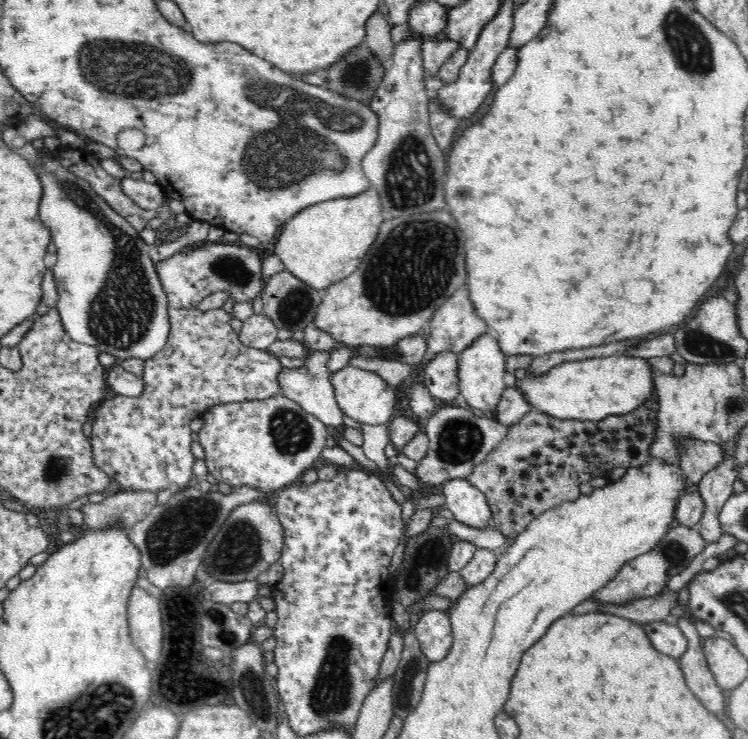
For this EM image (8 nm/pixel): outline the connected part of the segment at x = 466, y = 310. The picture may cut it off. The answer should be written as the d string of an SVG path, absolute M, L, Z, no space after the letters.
M467 285L458 286L453 294L445 298L443 303L434 310L432 319L429 321L424 333L429 357L419 364L418 370L425 368L425 364L430 362L430 357L436 358L438 352L448 352L449 350L457 355L474 337L484 331L489 331L488 325L484 320L480 319L479 314L476 313L475 306L472 305Z

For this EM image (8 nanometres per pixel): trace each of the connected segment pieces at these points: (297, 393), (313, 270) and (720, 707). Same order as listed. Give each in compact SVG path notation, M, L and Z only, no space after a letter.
M312 325L304 330L302 336L302 345L308 349L306 358L302 358L305 365L299 369L288 369L283 367L280 370L279 384L281 393L284 397L290 397L296 401L308 414L315 416L325 425L332 426L336 430L344 428L344 420L342 419L342 411L335 399L335 391L331 384L331 373L326 367L330 350L336 346L332 338L324 331L317 330Z
M371 185L356 196L330 199L326 202L313 204L296 213L289 221L285 221L284 234L278 238L274 248L276 255L284 267L292 275L307 282L316 291L324 291L336 281L340 281L354 273L369 249L375 244L382 222L386 219L379 199L379 192Z
M684 617L678 619L678 627L687 636L686 652L677 660L686 684L708 711L716 715L717 719L725 720L724 694L708 666L704 651L701 650L702 637L696 631L694 622Z

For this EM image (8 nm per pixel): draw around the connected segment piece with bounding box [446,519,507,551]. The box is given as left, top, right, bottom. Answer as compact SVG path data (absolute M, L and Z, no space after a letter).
M452 519L446 527L454 539L471 542L477 548L485 548L486 550L498 550L507 540L504 532L493 525L474 527L464 525L457 522L456 519Z

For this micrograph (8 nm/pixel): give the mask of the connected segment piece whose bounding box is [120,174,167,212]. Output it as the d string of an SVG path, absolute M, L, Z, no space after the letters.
M129 174L120 179L120 187L140 208L156 212L160 210L167 193L160 184L154 185L142 179L132 179Z

